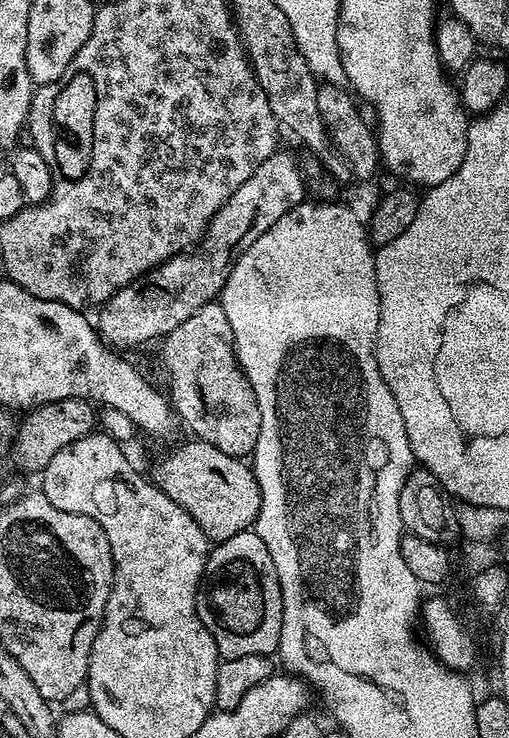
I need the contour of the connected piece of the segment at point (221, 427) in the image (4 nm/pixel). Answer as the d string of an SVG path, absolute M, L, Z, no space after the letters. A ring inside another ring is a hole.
M213 302L194 310L193 316L186 318L182 326L174 326L170 334L159 341L160 360L164 363L164 372L168 375L167 395L170 397L172 409L176 411L176 419L192 431L197 440L210 442L222 454L244 458L251 453L258 436L258 417L256 415L256 399L248 379L240 369L236 360L236 348L232 344L230 322L226 319L226 310L218 302Z

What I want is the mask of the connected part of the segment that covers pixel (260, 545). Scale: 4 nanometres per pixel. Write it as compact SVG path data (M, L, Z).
M239 532L234 538L219 541L209 551L204 567L204 579L200 581L200 590L196 593L196 613L198 618L210 630L216 643L217 653L223 659L246 658L246 654L258 654L271 657L279 649L282 634L282 590L278 582L278 570L266 542L255 532Z

